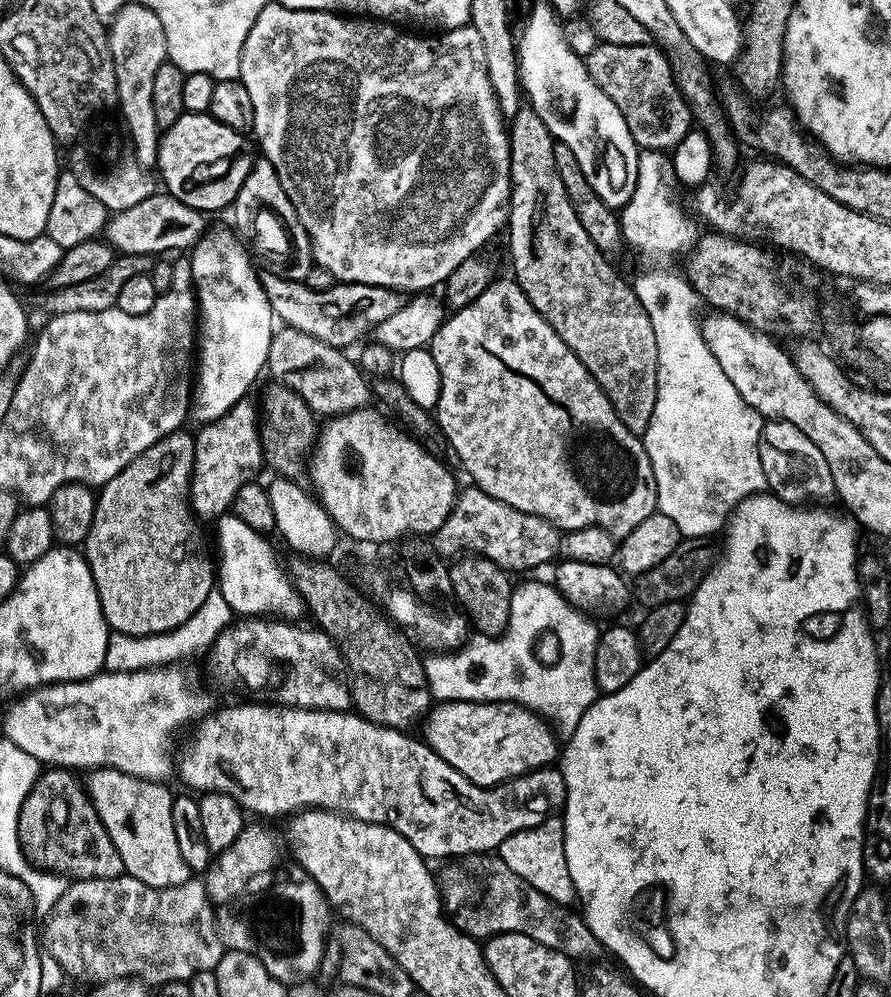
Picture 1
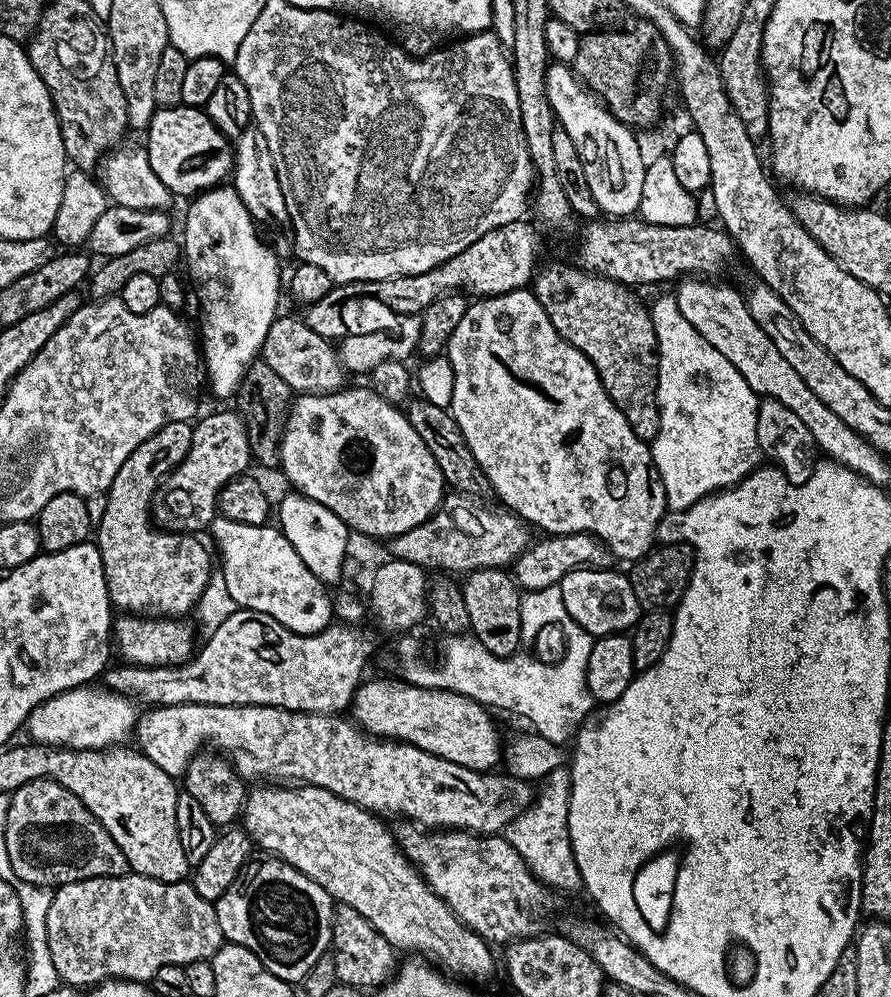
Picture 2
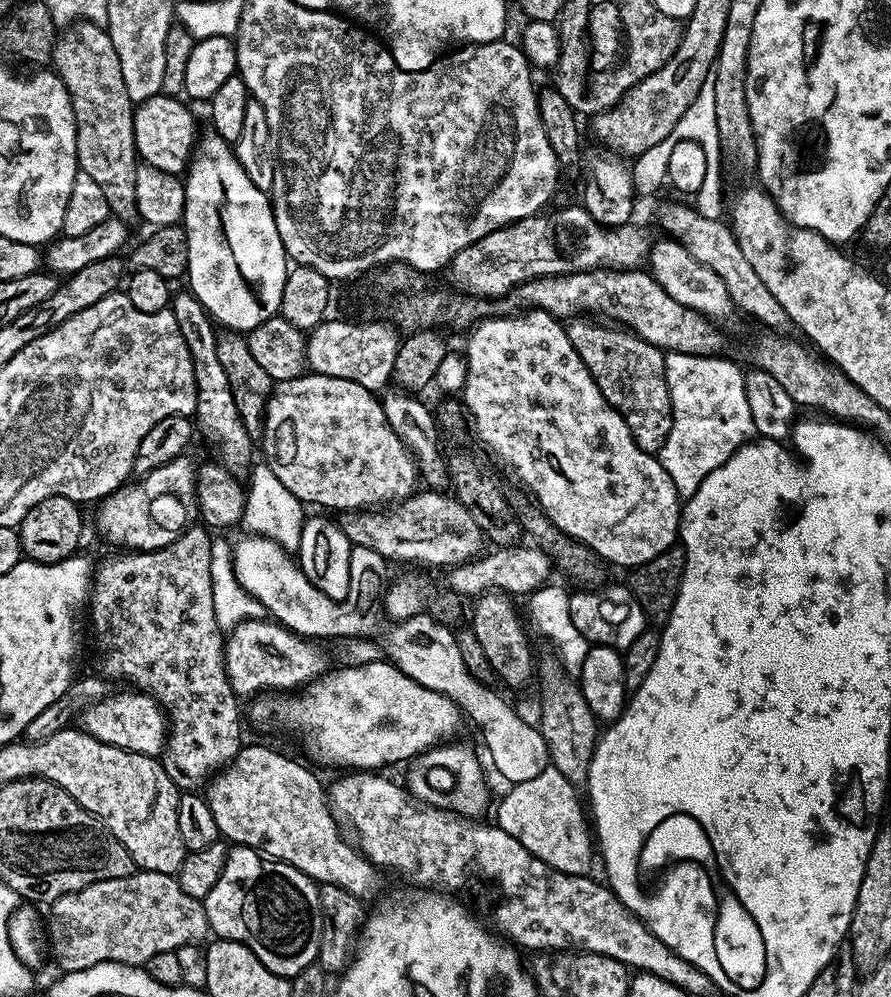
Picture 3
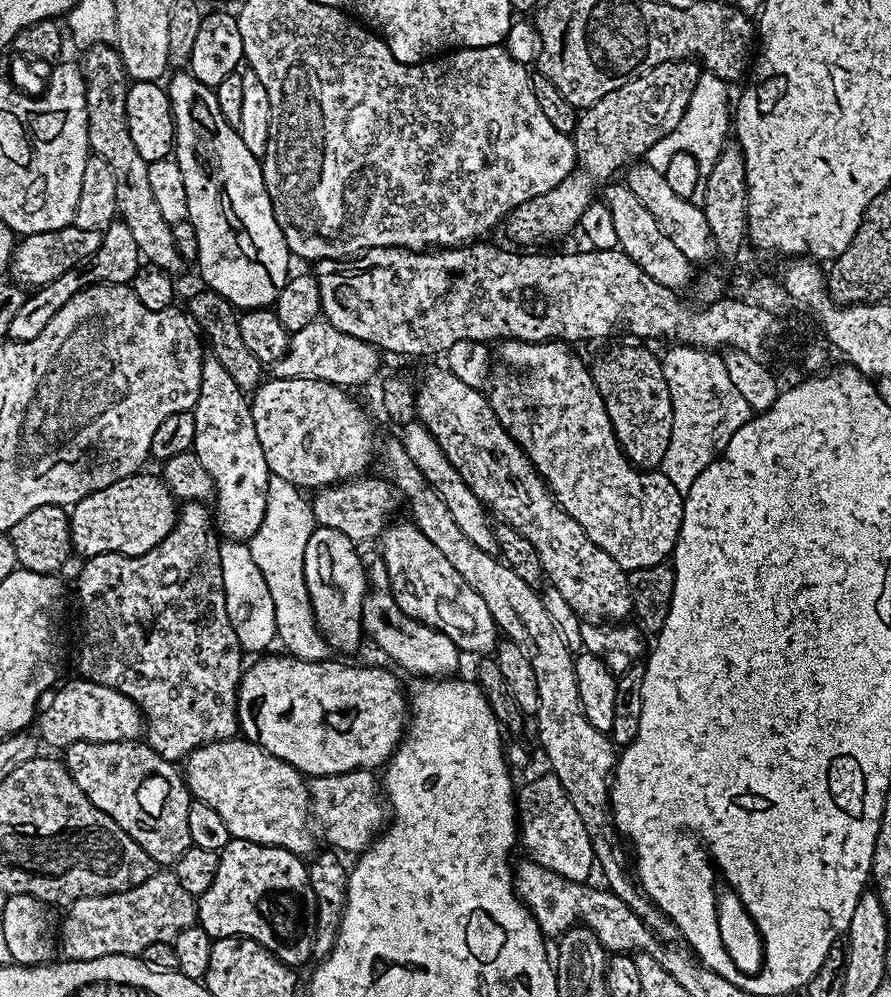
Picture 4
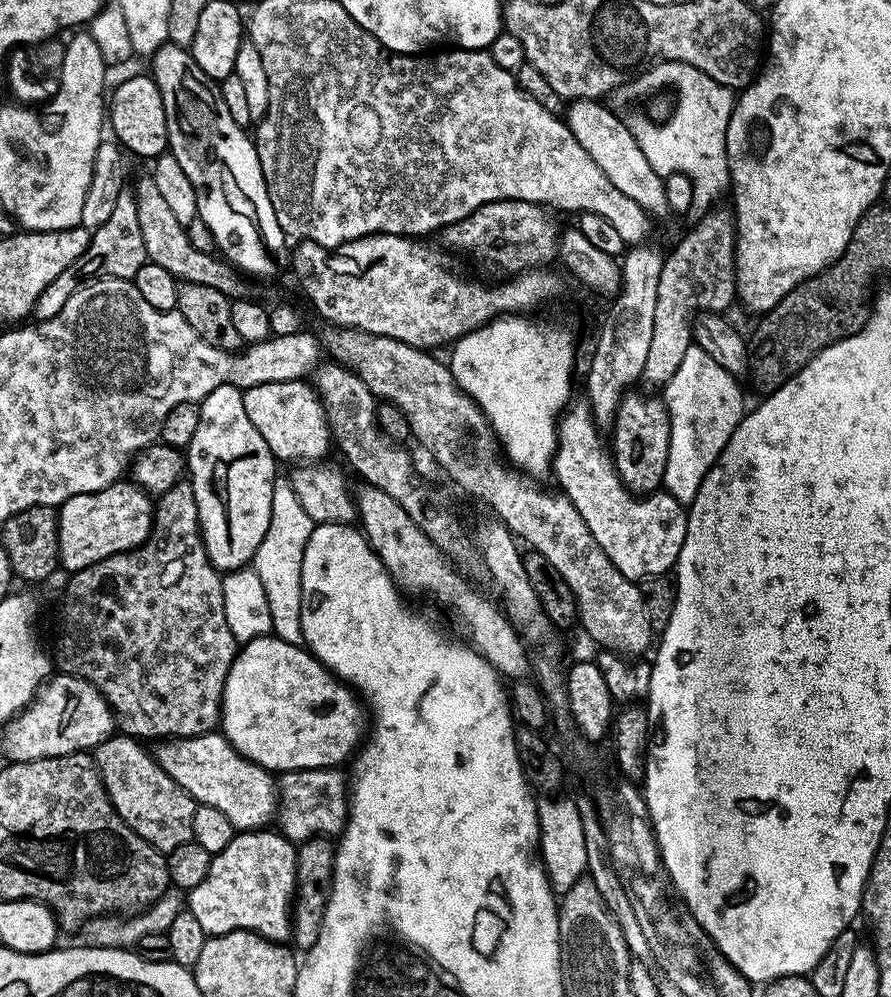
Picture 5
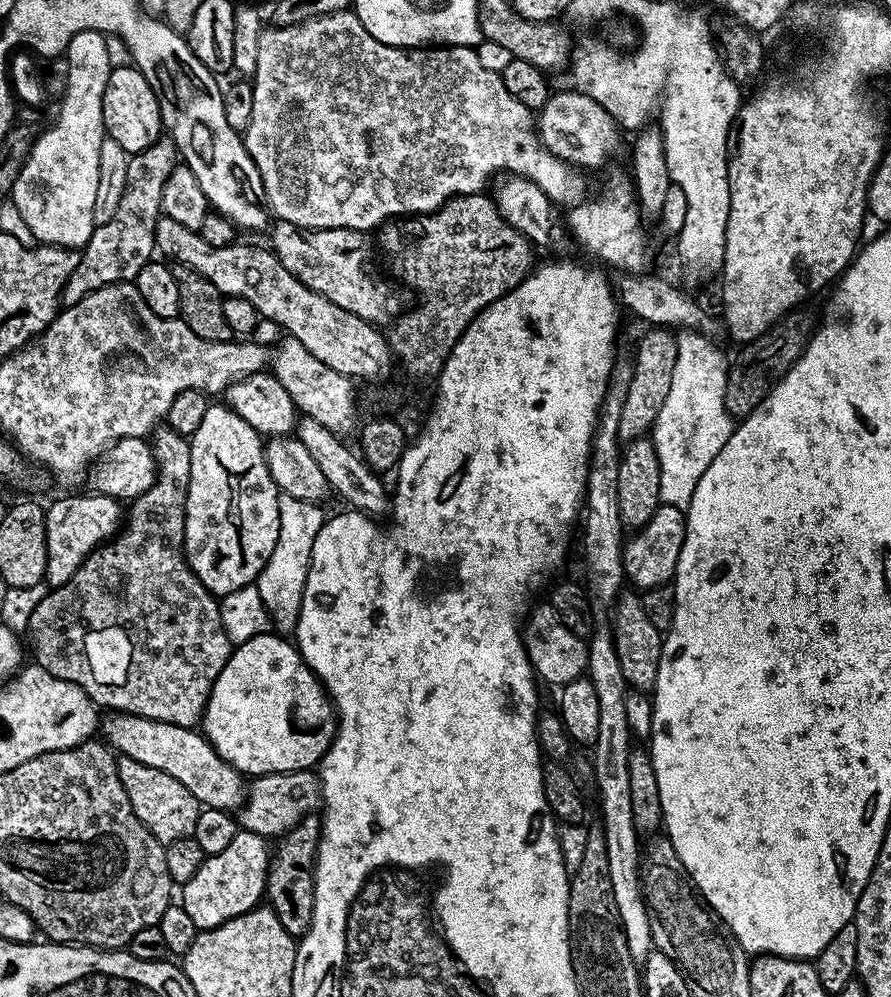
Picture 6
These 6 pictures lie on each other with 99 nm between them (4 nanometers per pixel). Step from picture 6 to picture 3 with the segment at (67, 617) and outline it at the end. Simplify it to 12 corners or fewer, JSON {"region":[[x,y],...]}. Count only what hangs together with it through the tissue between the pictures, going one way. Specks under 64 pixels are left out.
{"region":[[189,526],[94,572],[105,677],[170,713],[168,777],[235,760],[241,701]]}

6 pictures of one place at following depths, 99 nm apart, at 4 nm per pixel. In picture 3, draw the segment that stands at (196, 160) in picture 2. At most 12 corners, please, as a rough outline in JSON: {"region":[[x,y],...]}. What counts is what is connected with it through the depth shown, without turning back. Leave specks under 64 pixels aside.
{"region":[[183,99],[135,105],[136,155],[173,174],[187,169],[198,139]]}

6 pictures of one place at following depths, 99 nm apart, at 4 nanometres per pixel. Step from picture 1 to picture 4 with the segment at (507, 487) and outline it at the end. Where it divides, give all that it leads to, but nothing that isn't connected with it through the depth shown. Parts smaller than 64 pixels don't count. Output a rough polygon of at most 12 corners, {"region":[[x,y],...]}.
{"region":[[508,338],[487,398],[620,568],[665,563],[684,496],[620,448],[589,365]]}

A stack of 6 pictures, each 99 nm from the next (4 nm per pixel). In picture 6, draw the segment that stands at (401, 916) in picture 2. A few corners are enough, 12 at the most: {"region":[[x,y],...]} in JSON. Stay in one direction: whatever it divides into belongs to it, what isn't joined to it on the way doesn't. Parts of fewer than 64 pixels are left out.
{"region":[[129,712],[103,739],[178,778],[205,808],[239,809],[246,780],[196,728]]}

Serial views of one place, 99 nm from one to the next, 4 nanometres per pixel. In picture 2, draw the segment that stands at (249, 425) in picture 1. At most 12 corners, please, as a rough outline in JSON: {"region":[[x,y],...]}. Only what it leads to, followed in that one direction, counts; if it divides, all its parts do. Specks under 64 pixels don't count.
{"region":[[235,411],[197,419],[152,499],[166,532],[200,534],[220,491],[249,471]]}

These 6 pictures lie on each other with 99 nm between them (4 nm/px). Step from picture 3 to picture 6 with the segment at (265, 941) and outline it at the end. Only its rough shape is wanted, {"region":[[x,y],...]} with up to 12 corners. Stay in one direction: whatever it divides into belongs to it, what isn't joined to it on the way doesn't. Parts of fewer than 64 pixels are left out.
{"region":[[237,831],[205,856],[179,903],[197,930],[265,899],[270,844]]}

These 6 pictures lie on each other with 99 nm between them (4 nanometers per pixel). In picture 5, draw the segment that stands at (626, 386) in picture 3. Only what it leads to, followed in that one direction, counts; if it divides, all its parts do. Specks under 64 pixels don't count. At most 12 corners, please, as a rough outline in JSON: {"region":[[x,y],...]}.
{"region":[[629,391],[610,455],[634,496],[661,491],[670,418],[656,394]]}

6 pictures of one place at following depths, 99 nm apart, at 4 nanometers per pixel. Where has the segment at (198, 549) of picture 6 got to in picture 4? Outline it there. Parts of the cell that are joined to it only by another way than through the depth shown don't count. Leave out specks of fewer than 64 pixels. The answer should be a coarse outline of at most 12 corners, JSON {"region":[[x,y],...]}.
{"region":[[205,359],[192,443],[221,537],[262,526],[269,470],[249,397]]}

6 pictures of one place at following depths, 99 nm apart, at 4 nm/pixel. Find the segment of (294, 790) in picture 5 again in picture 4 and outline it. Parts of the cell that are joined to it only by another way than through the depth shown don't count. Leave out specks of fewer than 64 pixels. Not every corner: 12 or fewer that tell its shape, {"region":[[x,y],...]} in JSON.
{"region":[[371,771],[307,781],[315,831],[337,853],[376,839],[386,804]]}

